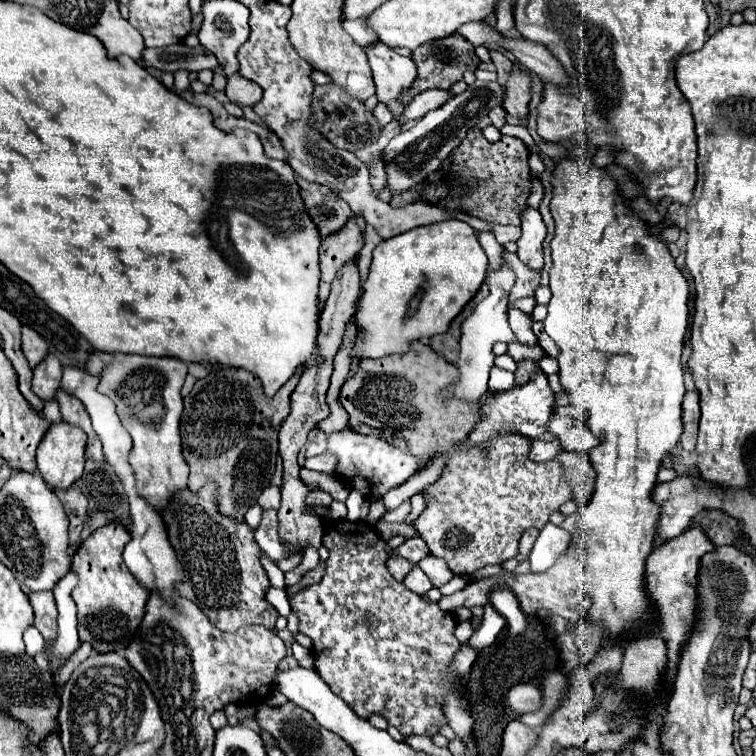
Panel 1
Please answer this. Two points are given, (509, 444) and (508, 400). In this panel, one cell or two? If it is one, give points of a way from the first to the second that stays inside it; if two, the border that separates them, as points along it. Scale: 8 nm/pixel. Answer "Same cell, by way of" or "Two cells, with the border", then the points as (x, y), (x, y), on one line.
Two cells, with the border (455, 451), (463, 452), (464, 450), (480, 447), (485, 441), (504, 434), (514, 433), (530, 439)

